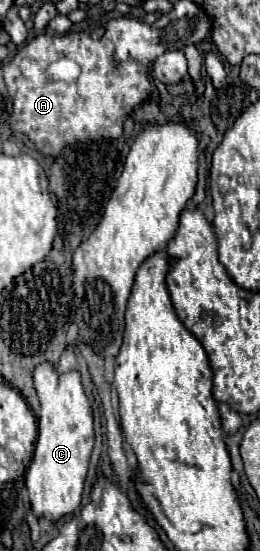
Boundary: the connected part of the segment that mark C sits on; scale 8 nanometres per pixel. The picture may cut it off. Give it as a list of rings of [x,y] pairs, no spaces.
[[[44,361],[34,369],[34,389],[40,401],[38,441],[32,463],[26,471],[26,489],[36,517],[56,521],[78,509],[84,479],[94,447],[92,405],[84,393],[78,369],[60,373],[52,363]]]

